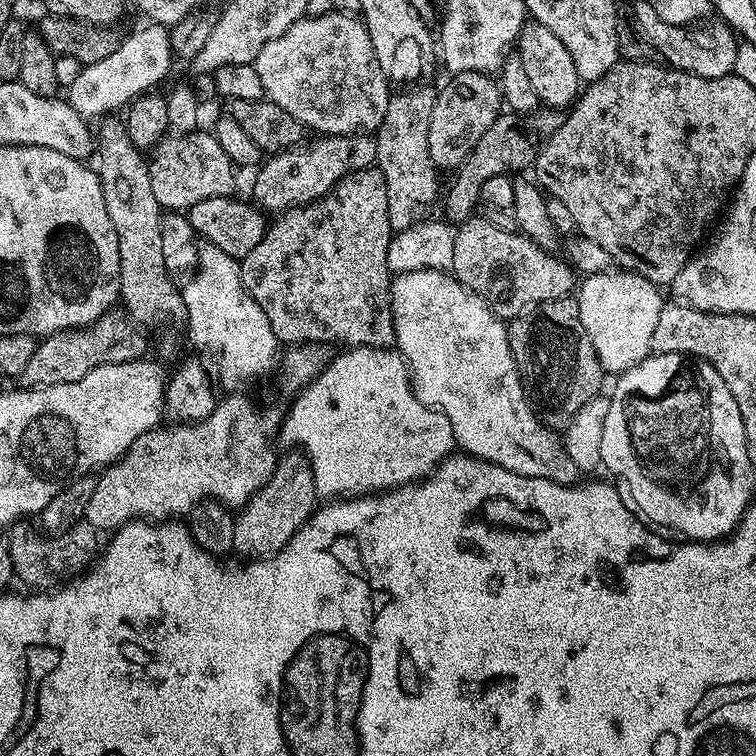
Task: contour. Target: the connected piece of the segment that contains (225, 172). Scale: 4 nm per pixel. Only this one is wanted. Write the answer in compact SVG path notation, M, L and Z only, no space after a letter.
M200 131L165 135L151 149L150 186L154 186L154 198L158 198L161 209L187 210L198 202L206 202L206 198L222 198L237 191L232 159L218 146L211 131Z

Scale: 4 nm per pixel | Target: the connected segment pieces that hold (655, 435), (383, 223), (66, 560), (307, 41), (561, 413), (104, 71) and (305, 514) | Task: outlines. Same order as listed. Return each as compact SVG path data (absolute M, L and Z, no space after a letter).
M652 352L646 359L640 360L634 366L627 368L625 372L619 373L615 380L616 385L613 386L612 392L610 391L608 396L606 426L602 426L602 458L600 462L605 469L608 467L610 475L617 476L617 478L612 478L622 485L623 495L630 501L631 507L649 525L655 526L665 533L677 532L680 535L677 537L688 542L719 542L731 536L736 531L736 525L743 518L744 511L754 500L754 496L752 496L754 466L750 462L748 439L746 430L742 426L742 414L738 410L738 402L734 402L734 394L730 394L726 382L722 382L722 374L718 374L718 370L714 370L714 366L710 366L710 362L700 360L697 356L687 356L681 352L674 354Z
M373 166L352 172L349 176L343 176L335 188L318 200L310 204L301 204L287 212L279 213L276 220L267 225L262 242L250 250L250 254L239 257L240 277L242 286L262 306L262 314L270 318L270 326L276 334L276 339L284 346L299 346L301 344L319 344L321 346L333 346L332 344L344 344L340 346L359 346L361 348L392 348L396 343L394 334L394 318L392 317L392 286L390 283L390 271L387 266L387 248L393 238L390 226L390 214L388 213L388 199L386 198L386 178L382 178L380 169Z
M79 520L59 534L39 534L40 536L35 536L26 525L24 522L11 525L7 529L6 539L12 559L12 571L18 580L29 584L29 589L48 590L61 582L67 582L85 571L98 555L98 530L89 520Z
M327 11L321 16L305 15L303 20L294 22L286 34L278 34L278 38L266 42L266 46L258 50L254 63L258 78L262 78L265 97L282 106L282 110L304 125L305 129L312 131L313 128L316 134L351 136L359 132L375 133L386 118L390 85L382 74L382 66L378 66L378 58L374 58L374 42L370 42L370 34L359 15Z
M571 295L554 298L534 304L527 312L521 312L513 320L507 321L508 341L514 354L514 362L520 371L520 380L524 383L524 394L528 403L536 409L541 420L553 430L563 430L574 418L586 402L601 395L606 379L604 367L598 362L598 354L594 354L594 346L586 334L580 321L578 306Z
M149 23L147 27L140 28L137 32L130 33L129 36L125 35L121 39L120 45L114 50L114 54L102 58L102 62L83 65L74 84L66 88L66 99L78 114L85 118L93 118L92 116L102 116L106 112L112 112L115 108L121 107L120 109L123 109L131 104L136 97L144 95L145 92L153 91L159 80L167 78L168 71L171 70L172 64L174 65L172 47L168 41L169 29L153 23Z
M288 450L276 462L272 477L264 483L263 488L256 492L243 508L234 516L233 549L244 558L263 558L280 552L290 538L312 516L318 504L314 474L308 464L308 458L300 450Z

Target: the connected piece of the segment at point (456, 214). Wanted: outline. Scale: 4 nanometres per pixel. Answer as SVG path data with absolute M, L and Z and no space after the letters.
M539 107L535 112L527 114L502 114L478 138L478 146L469 154L460 167L455 169L452 185L448 188L448 193L444 196L444 214L443 219L452 226L459 226L473 219L478 205L481 203L480 195L482 186L490 178L499 176L509 176L523 173L523 168L528 168L537 163L540 147L551 138L554 130L562 126L565 113L555 108Z

